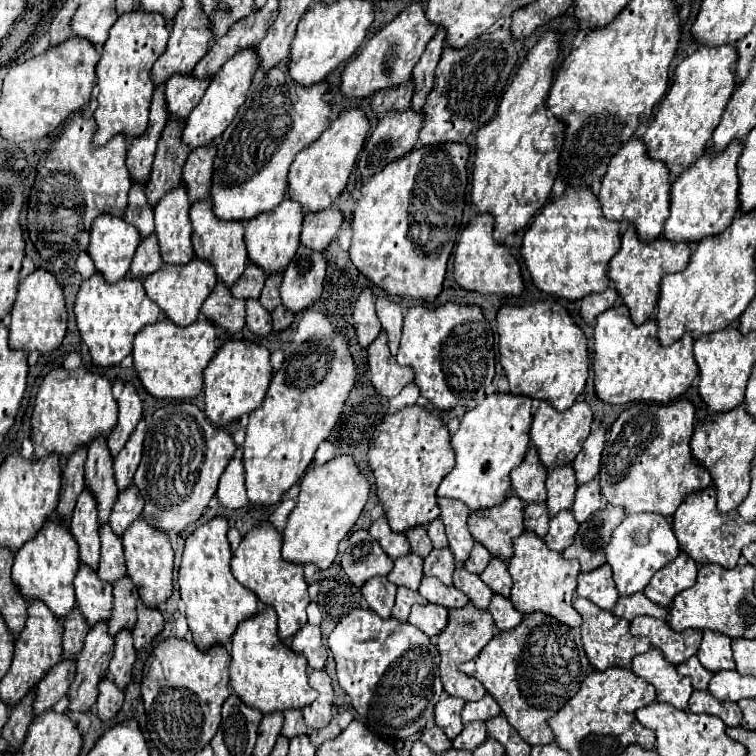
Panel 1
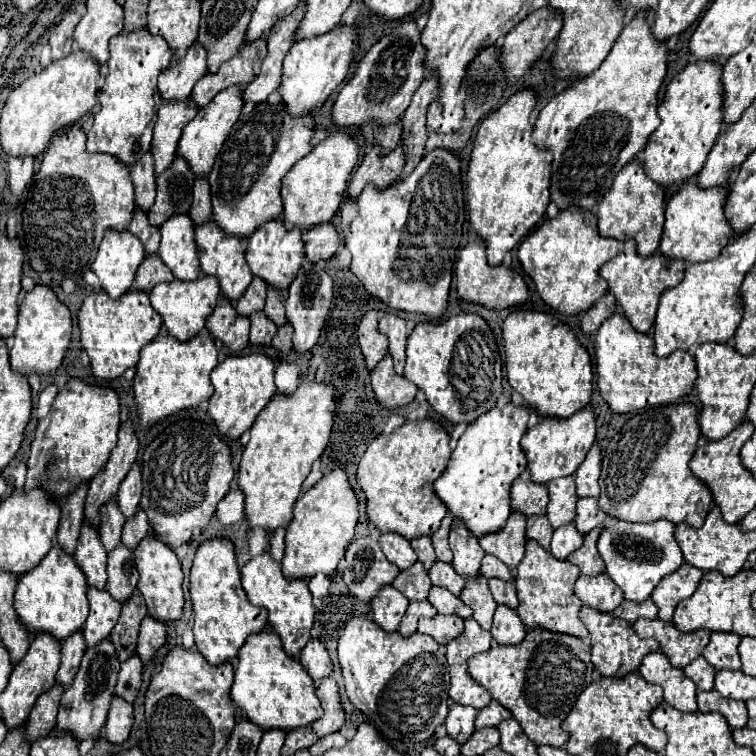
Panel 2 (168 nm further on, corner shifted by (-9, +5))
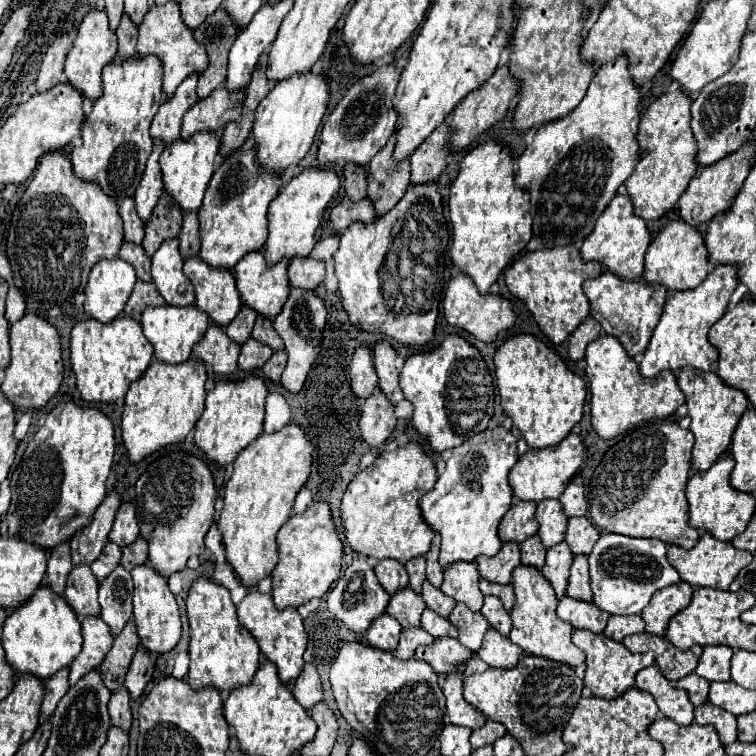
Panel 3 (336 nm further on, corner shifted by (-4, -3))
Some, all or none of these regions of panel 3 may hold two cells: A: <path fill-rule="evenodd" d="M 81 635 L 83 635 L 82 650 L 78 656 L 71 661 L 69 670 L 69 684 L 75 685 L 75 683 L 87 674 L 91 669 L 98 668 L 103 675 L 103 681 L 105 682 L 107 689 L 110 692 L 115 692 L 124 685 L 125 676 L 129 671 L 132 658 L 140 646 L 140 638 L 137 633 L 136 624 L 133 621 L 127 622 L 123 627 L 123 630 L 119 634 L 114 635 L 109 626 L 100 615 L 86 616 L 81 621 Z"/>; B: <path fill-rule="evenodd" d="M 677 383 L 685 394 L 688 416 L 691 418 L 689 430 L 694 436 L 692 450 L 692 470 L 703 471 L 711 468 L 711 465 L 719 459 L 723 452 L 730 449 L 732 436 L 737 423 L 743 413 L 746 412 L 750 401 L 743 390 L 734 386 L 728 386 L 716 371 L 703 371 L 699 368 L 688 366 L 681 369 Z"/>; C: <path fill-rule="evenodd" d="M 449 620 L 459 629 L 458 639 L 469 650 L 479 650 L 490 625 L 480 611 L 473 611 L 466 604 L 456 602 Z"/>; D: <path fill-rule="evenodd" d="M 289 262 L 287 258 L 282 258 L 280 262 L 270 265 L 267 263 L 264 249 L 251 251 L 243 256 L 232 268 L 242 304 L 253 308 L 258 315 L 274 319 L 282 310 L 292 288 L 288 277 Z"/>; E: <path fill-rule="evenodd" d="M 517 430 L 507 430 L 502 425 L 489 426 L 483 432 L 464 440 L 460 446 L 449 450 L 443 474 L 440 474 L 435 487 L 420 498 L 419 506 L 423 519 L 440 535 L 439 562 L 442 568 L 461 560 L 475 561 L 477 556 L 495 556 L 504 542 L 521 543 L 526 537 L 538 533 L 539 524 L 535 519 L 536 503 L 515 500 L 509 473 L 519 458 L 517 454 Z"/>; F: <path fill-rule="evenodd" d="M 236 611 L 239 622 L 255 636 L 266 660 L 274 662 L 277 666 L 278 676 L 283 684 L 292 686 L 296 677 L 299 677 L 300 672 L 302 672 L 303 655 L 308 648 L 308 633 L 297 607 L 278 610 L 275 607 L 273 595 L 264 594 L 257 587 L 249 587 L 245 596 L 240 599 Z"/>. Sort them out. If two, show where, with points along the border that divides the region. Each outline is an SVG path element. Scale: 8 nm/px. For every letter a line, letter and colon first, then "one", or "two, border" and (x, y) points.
A: two, border (114, 635), (112, 644), (98, 667)
B: one
C: one
D: one
E: two, border (515, 500), (502, 515), (498, 523), (497, 534), (501, 543)
F: one

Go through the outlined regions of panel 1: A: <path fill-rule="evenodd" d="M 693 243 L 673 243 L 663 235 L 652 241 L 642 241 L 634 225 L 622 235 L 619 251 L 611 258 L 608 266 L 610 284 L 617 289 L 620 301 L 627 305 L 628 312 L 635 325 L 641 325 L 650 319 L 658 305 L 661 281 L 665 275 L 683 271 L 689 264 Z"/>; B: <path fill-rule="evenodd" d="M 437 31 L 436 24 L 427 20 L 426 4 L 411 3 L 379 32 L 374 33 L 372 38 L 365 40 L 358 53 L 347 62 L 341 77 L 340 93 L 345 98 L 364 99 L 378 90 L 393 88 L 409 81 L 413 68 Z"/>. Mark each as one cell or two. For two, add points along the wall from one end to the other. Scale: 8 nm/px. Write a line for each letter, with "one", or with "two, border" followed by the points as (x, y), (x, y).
A: one
B: one

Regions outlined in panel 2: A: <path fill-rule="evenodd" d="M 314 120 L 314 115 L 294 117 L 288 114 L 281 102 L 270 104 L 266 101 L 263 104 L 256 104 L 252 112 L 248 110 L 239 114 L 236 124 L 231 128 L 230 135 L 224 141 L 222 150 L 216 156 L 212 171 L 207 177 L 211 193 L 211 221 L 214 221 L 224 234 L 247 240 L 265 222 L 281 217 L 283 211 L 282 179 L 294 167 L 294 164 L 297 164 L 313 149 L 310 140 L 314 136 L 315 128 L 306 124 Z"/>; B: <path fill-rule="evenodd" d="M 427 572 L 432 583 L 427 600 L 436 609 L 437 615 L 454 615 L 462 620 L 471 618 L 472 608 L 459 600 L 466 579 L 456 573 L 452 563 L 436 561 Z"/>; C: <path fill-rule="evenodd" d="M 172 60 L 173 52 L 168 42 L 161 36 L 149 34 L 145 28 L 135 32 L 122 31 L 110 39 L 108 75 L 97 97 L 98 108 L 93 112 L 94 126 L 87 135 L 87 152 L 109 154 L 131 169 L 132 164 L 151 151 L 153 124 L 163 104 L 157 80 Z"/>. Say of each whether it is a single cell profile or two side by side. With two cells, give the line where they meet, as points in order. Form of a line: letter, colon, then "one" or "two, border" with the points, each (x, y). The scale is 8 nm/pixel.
A: one
B: two, border (432, 585), (445, 587), (458, 597)
C: one

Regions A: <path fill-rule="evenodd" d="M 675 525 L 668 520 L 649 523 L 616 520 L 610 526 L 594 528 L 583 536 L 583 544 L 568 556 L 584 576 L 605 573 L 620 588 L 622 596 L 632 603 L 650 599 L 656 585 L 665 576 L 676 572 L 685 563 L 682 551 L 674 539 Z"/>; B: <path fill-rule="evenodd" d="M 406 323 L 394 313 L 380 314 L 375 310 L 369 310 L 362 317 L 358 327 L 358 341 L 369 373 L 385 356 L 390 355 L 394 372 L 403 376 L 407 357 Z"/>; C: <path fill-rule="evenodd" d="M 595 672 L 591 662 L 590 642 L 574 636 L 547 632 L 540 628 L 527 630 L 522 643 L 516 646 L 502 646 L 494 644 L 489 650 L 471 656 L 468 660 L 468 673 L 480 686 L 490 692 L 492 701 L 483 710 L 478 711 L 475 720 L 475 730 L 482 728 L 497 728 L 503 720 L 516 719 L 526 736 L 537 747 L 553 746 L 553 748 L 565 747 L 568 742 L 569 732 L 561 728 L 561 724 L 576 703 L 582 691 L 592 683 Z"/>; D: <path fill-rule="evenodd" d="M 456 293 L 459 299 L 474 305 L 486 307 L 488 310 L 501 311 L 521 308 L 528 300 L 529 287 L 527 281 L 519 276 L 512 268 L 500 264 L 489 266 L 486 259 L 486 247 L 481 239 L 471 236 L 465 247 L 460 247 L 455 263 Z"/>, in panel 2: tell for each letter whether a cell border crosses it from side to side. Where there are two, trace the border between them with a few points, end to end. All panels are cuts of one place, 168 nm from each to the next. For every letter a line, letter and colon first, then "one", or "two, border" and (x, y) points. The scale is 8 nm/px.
A: two, border (603, 527), (596, 540), (596, 549), (603, 562), (604, 572)
B: two, border (380, 314), (377, 328), (386, 337), (388, 343), (387, 352), (389, 354)
C: two, border (492, 699), (501, 703), (513, 716)
D: one

